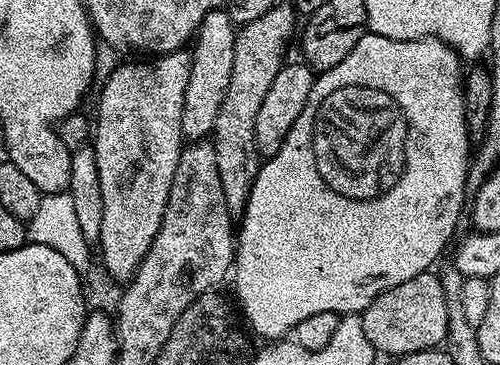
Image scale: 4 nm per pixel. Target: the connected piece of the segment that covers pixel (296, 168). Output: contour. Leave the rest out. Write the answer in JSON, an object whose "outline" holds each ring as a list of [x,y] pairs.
{"outline":[[[367,31],[361,36],[359,43],[351,47],[347,59],[335,63],[335,67],[331,67],[314,80],[307,107],[303,107],[303,115],[295,119],[295,127],[287,131],[287,139],[283,139],[277,154],[260,162],[255,183],[247,195],[245,210],[241,212],[239,228],[235,233],[231,282],[233,281],[234,287],[237,288],[236,304],[247,325],[249,320],[248,328],[254,334],[257,332],[259,336],[271,341],[269,343],[273,343],[278,339],[288,338],[299,319],[307,319],[307,315],[319,315],[319,311],[331,311],[338,315],[362,314],[383,291],[399,287],[399,283],[407,283],[407,279],[415,279],[415,275],[430,272],[434,268],[437,256],[445,248],[450,248],[454,240],[453,232],[457,229],[457,220],[461,217],[461,208],[464,205],[466,208],[467,205],[467,182],[471,164],[461,65],[463,61],[458,57],[456,49],[435,37],[400,41]]]}

